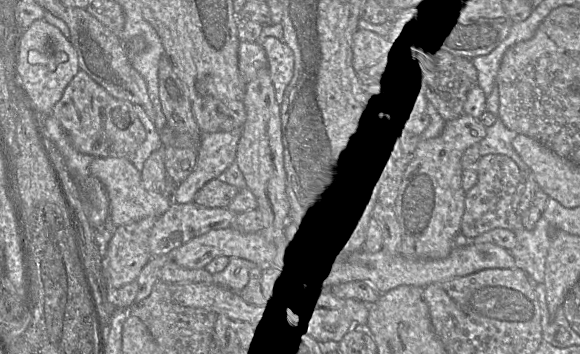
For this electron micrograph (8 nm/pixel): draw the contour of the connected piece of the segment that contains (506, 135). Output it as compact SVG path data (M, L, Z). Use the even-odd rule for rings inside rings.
M497 118L494 125L487 127L486 137L480 142L480 155L486 156L489 154L503 154L511 158L519 167L522 174L529 174L530 168L520 158L512 142L518 134L515 131L508 129L503 122Z

